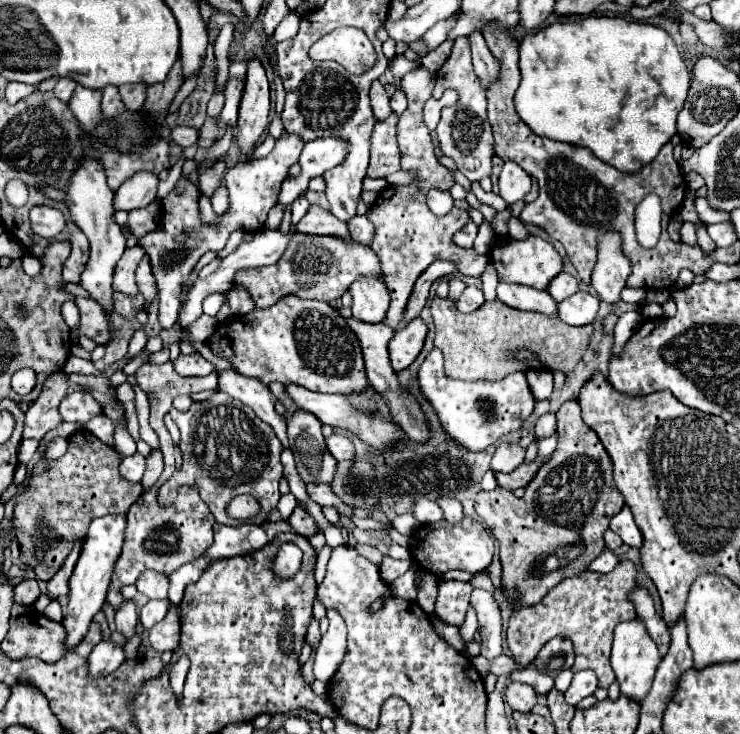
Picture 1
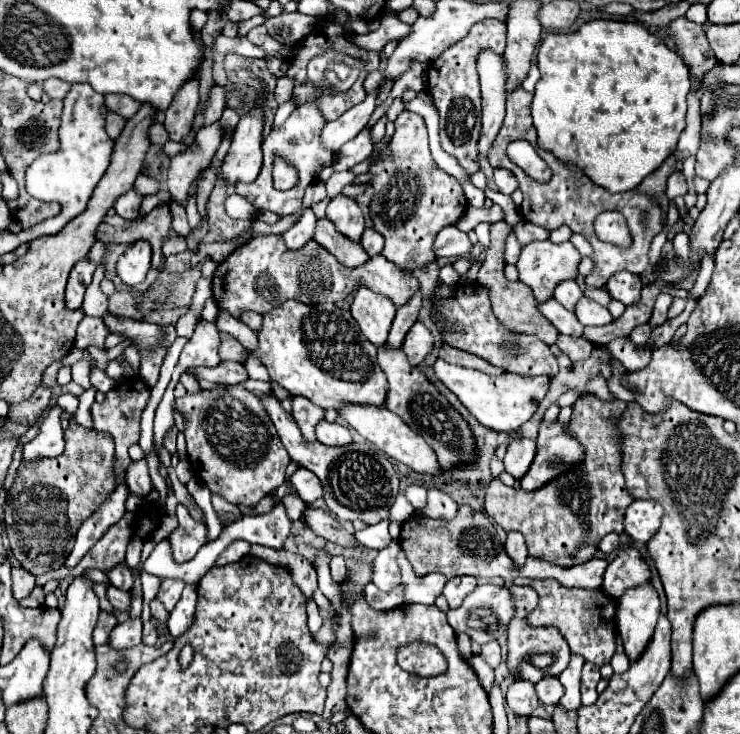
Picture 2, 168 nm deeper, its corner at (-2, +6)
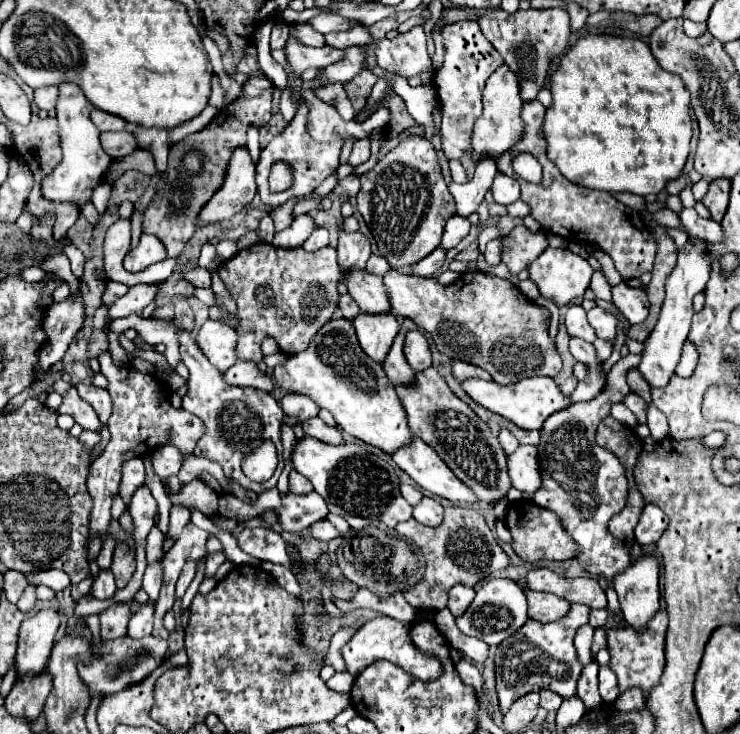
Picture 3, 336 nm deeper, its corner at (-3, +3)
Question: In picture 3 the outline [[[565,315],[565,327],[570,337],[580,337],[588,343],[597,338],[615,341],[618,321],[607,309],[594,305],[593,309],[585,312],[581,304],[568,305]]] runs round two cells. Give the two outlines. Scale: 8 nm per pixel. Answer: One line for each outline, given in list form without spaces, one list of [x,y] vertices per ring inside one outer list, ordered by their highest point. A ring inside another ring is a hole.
[[[571,303],[568,306],[564,324],[567,328],[567,334],[570,337],[580,337],[588,343],[593,344],[597,340],[597,333],[587,320],[585,309],[581,304],[573,305]]]
[[[594,305],[593,309],[586,312],[587,320],[591,327],[595,328],[597,338],[610,340],[611,343],[615,341],[616,330],[618,328],[618,321],[615,315],[612,315],[607,309],[601,309]]]

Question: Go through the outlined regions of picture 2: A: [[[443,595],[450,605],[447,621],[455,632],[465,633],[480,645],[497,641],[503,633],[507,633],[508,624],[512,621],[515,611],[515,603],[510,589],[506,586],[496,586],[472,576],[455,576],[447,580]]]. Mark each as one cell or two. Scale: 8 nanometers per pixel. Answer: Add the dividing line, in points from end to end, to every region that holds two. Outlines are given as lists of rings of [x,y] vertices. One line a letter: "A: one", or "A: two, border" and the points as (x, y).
A: two, border (481, 581), (458, 607), (450, 609)

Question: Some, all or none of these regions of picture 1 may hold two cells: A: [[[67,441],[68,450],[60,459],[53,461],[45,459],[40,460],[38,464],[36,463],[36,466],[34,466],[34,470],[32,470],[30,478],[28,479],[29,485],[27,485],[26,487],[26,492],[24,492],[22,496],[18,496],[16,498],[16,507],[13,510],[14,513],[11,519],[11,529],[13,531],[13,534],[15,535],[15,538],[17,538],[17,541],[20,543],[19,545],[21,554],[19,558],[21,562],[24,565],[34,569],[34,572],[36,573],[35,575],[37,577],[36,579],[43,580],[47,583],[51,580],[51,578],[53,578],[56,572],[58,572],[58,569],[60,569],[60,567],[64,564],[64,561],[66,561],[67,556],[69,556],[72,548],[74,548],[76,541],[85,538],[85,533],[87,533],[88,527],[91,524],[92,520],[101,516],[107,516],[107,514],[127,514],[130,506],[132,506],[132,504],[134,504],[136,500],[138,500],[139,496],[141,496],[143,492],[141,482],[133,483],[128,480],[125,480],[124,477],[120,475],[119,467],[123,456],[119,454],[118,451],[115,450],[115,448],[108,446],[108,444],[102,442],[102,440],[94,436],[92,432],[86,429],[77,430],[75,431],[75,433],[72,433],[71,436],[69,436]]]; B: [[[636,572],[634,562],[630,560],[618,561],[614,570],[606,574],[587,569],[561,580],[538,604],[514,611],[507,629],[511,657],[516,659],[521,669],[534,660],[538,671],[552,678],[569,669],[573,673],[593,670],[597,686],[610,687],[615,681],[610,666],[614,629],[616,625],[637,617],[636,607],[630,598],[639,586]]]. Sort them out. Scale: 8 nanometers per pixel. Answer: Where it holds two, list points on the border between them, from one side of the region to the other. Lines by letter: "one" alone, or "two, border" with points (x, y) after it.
A: one
B: two, border (534, 659), (552, 637), (563, 636), (573, 648), (571, 668)

